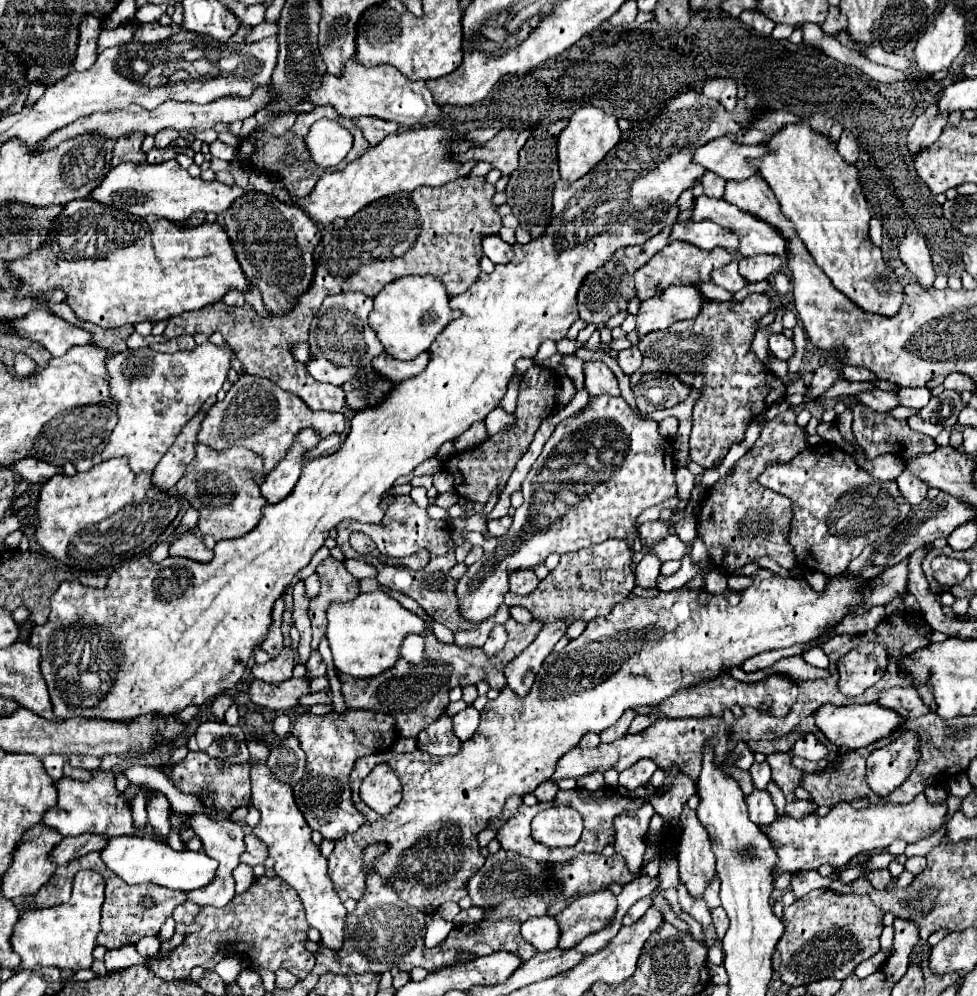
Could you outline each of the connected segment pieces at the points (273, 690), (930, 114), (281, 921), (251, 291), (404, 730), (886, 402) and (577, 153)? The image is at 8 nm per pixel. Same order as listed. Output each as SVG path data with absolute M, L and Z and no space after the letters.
M292 678L284 684L264 684L260 680L254 680L250 684L250 698L254 704L270 708L270 710L292 710L298 708L298 700L306 694L310 694L310 680Z
M938 94L934 96L934 100L930 102L930 106L924 110L924 114L920 114L914 122L914 126L908 132L908 148L910 154L920 152L920 148L934 144L940 136L940 132L944 130L944 126L948 124L948 112L940 112L938 110Z
M278 876L274 878L256 878L250 890L240 896L234 896L230 904L224 908L204 906L198 914L198 924L202 930L188 934L184 944L178 946L170 958L152 960L150 968L156 976L164 980L182 980L188 978L194 966L202 966L206 970L214 968L222 958L244 952L250 960L250 966L260 966L268 970L288 970L298 980L304 980L314 968L314 954L304 948L308 922L304 916L304 906L296 896L296 890L290 888Z
M250 285L250 288L244 293L246 303L250 304L254 310L262 317L269 317L269 313L266 311L260 291L256 286Z
M508 618L508 622L504 624L508 632L508 642L504 650L496 656L496 660L488 660L488 656L484 656L480 648L464 650L464 648L458 648L456 644L442 644L436 640L434 632L432 634L426 632L424 634L426 652L424 652L424 660L418 666L398 660L394 668L390 668L388 672L380 676L374 676L372 680L356 680L352 676L340 674L346 708L352 708L352 710L368 708L368 710L388 712L396 718L396 728L402 738L416 738L424 728L428 728L434 720L438 720L446 712L446 706L450 704L448 692L452 688L478 684L480 680L486 680L490 688L494 690L504 688L506 686L504 666L536 640L542 626L544 622L536 618L532 618L532 622L526 626L518 624L514 618Z
M874 388L870 392L862 392L858 396L854 396L856 400L864 402L868 408L872 408L874 412L890 412L896 406L900 406L900 398L894 392L884 392L880 388Z
M584 106L584 108L576 110L574 116L570 118L568 126L558 136L560 178L568 180L568 182L582 178L586 172L592 170L592 166L596 166L608 154L610 148L614 148L620 142L620 136L622 136L622 132L616 124L614 116L608 116L600 108L594 108L594 106Z

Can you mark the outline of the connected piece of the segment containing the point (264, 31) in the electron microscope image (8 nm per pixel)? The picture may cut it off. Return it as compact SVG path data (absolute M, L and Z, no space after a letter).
M262 22L258 26L254 26L246 36L244 36L244 42L246 44L252 44L252 42L258 42L270 34L276 34L278 32L278 24L276 22Z

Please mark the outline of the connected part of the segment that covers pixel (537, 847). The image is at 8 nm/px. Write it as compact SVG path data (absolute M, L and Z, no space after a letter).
M520 806L518 812L498 830L498 840L502 844L502 848L508 848L512 852L520 852L522 856L528 856L532 860L538 862L566 862L574 858L574 848L564 848L564 850L554 850L554 848L546 848L544 844L538 844L532 836L530 836L530 820L534 818L534 814L538 812L538 808L528 808L528 806Z

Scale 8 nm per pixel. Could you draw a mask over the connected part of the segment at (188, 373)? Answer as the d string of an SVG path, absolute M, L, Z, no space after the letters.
M212 342L196 346L192 352L162 354L142 348L110 356L106 364L110 372L110 392L120 406L118 426L110 436L108 448L102 452L102 460L124 456L130 460L134 472L154 470L180 434L180 428L202 408L208 396L212 396L212 390L222 388L232 358L232 346L216 346Z

